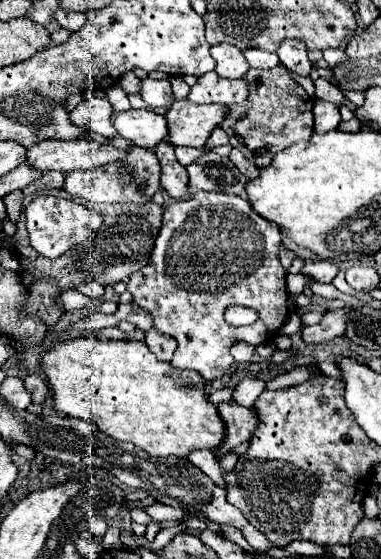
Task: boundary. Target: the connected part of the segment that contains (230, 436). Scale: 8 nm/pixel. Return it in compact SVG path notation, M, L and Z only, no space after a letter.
M234 402L218 404L218 416L222 416L222 422L226 424L226 444L222 444L222 448L216 448L214 456L222 458L230 450L238 448L242 442L250 440L258 420L254 408L246 408Z

